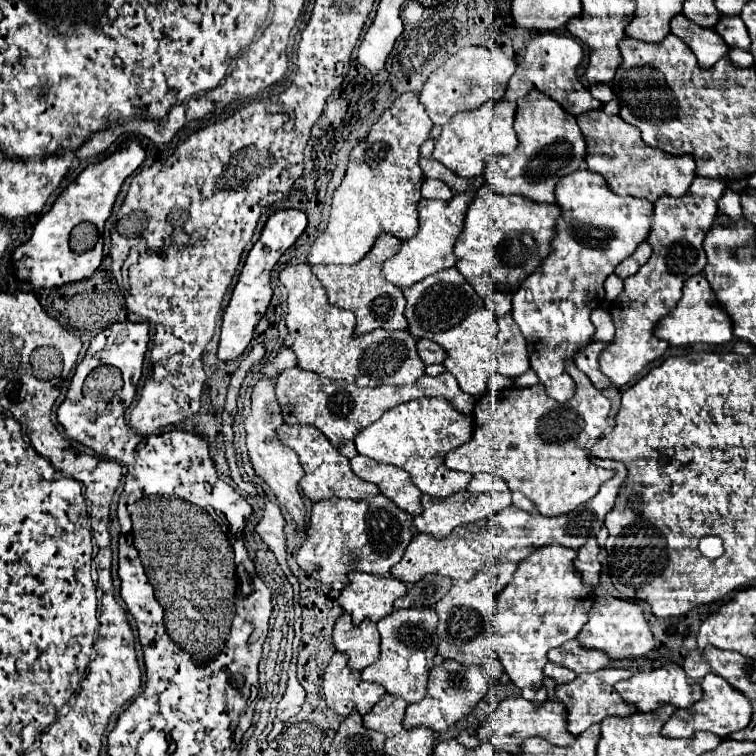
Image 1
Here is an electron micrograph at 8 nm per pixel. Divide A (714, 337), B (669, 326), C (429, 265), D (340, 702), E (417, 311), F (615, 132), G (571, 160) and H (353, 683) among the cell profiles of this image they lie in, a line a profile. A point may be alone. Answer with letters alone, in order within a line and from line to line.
A B
C
D H
E
F
G

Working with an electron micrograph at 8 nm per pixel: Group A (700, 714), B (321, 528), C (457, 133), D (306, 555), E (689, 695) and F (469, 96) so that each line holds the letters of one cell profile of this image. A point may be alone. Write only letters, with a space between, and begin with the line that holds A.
A
B D
C
E
F

